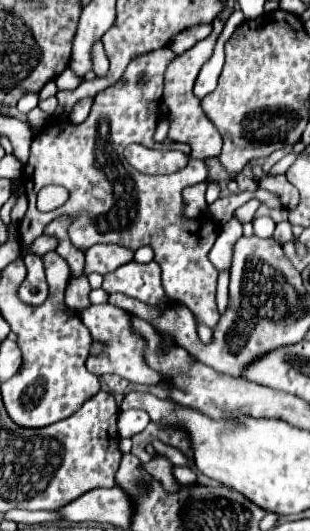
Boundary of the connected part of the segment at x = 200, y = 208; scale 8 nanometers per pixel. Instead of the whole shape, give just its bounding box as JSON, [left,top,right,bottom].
[183,182,207,218]

